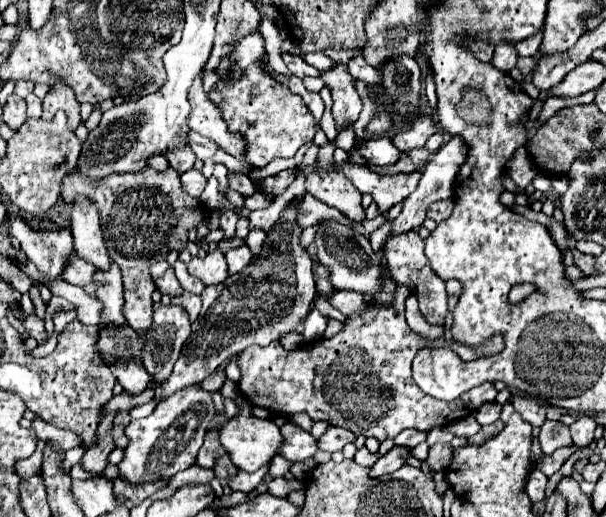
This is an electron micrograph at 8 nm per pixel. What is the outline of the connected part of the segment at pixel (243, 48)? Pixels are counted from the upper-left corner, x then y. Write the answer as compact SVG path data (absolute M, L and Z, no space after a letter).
M253 32L245 40L241 40L231 54L259 54L263 58L263 54L265 54L265 40L263 40L263 36L259 32Z

